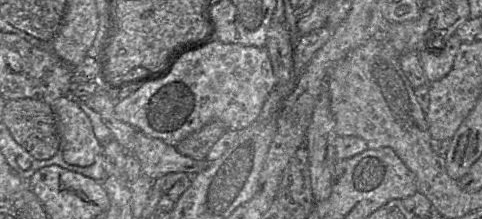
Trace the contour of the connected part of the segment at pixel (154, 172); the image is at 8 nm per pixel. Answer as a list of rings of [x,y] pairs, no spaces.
[[[136,130],[133,138],[132,153],[140,162],[143,175],[153,181],[169,173],[186,173],[196,175],[203,171],[208,162],[194,160],[181,155],[176,147],[164,143],[162,140],[152,138]]]

